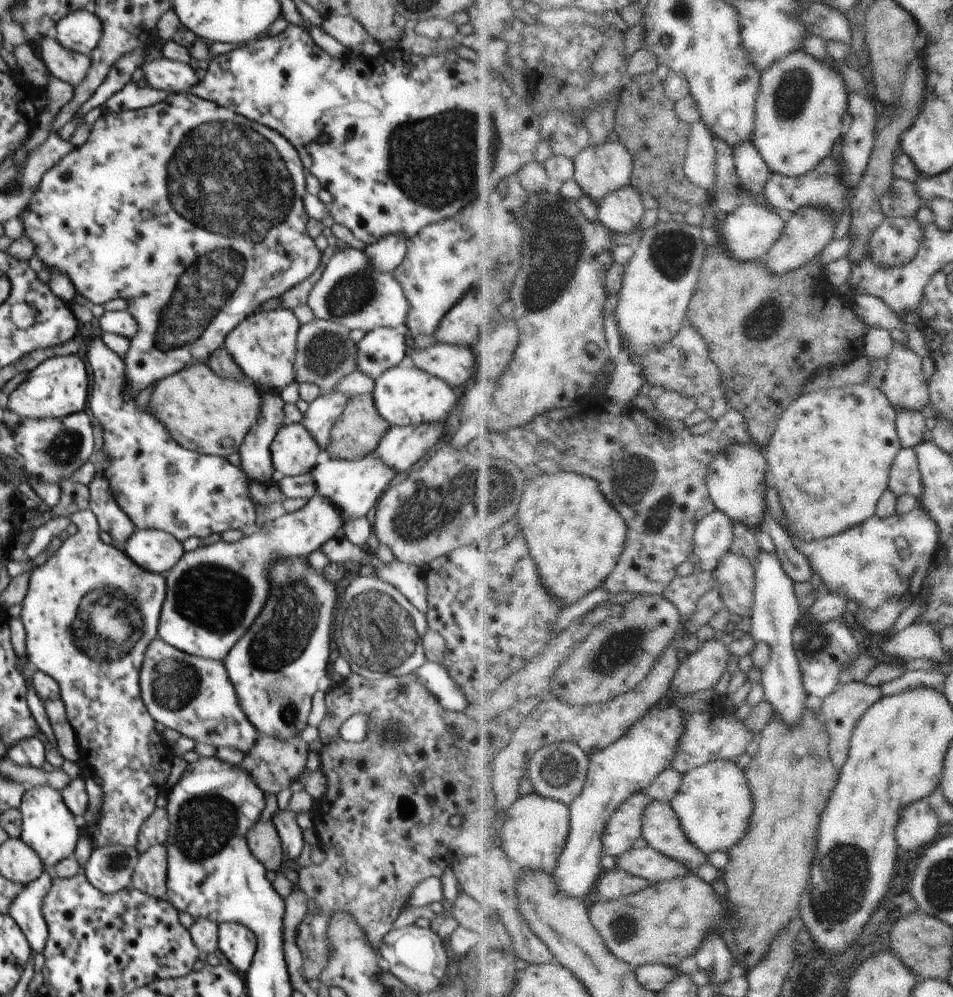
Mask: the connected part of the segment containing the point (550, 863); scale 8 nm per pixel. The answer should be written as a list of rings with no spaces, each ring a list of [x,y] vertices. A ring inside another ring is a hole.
[[[534,792],[518,800],[502,818],[496,839],[518,870],[554,875],[572,832],[571,807]]]

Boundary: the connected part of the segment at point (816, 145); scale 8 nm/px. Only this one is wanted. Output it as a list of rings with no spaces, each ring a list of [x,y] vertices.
[[[803,49],[802,51],[797,51],[791,56],[788,56],[785,60],[777,63],[770,71],[762,74],[762,88],[757,101],[757,123],[755,124],[754,138],[758,149],[761,150],[762,156],[765,157],[765,160],[768,162],[773,173],[791,175],[792,177],[805,176],[814,170],[817,170],[827,159],[830,159],[837,151],[837,147],[845,140],[846,133],[844,132],[844,121],[846,112],[850,111],[850,96],[852,91],[845,78],[846,72],[842,71],[837,64],[838,61],[836,60],[822,61],[821,59],[818,59],[817,56],[813,56]]]

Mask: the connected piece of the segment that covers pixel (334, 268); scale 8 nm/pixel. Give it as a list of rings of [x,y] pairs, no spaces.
[[[342,238],[314,288],[308,296],[308,306],[316,319],[330,320],[348,331],[363,330],[368,333],[376,328],[404,329],[410,306],[402,286],[393,274],[373,269],[363,251],[351,248]]]

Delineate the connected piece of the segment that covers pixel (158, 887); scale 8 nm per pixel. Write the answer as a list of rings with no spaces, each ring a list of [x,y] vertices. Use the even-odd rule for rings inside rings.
[[[153,845],[139,856],[131,875],[130,888],[150,897],[167,900],[167,851],[164,845]]]

